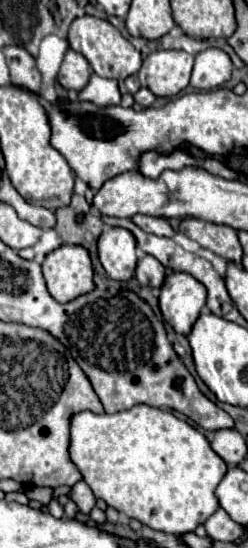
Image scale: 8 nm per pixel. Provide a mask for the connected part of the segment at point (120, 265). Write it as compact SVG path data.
M112 227L100 235L98 241L100 263L106 273L116 281L128 281L134 277L136 267L136 239L130 231Z

